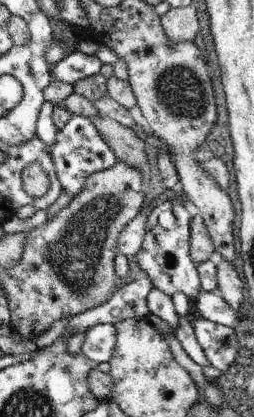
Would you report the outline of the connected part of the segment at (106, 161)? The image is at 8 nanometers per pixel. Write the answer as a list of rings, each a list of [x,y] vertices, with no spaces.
[[[74,115],[55,135],[55,143],[49,151],[57,177],[61,187],[70,197],[75,197],[83,185],[85,179],[92,173],[109,169],[118,159],[113,150],[103,141],[103,138],[90,118]]]

